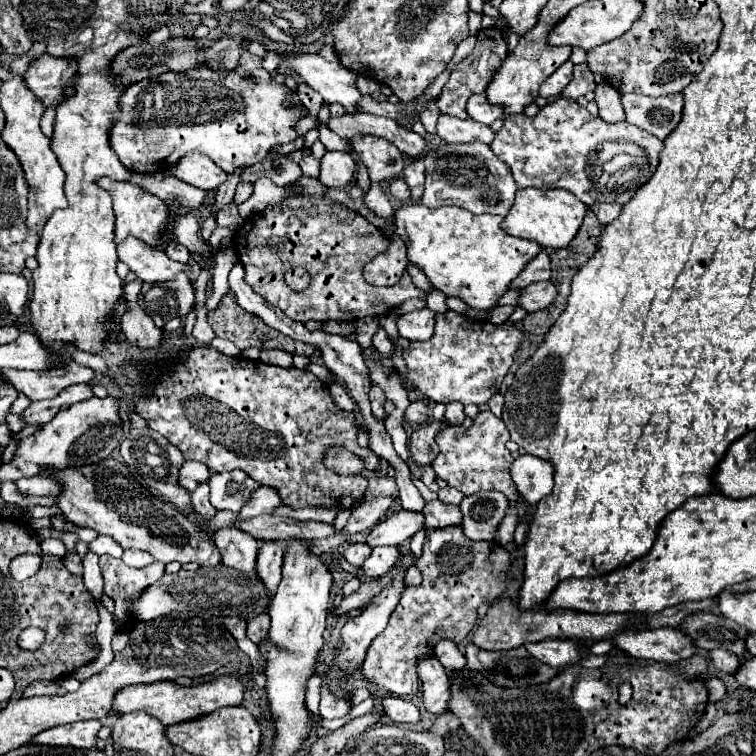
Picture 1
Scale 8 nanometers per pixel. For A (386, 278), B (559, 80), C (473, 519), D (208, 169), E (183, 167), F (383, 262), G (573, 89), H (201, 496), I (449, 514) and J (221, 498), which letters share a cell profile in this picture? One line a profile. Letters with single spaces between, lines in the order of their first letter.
A F
B
C
D E
G
H
I
J

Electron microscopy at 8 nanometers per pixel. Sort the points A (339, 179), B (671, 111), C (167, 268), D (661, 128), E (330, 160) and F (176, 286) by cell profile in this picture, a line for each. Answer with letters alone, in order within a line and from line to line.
A E
B D
C
F

